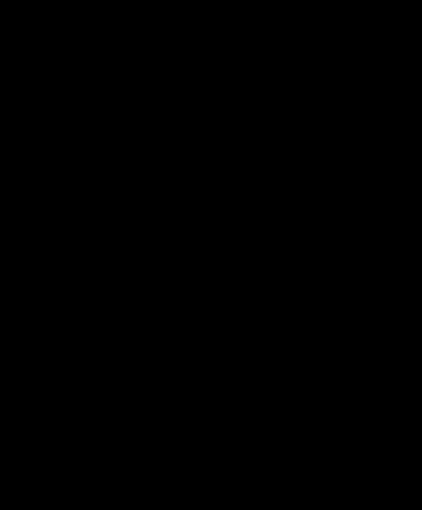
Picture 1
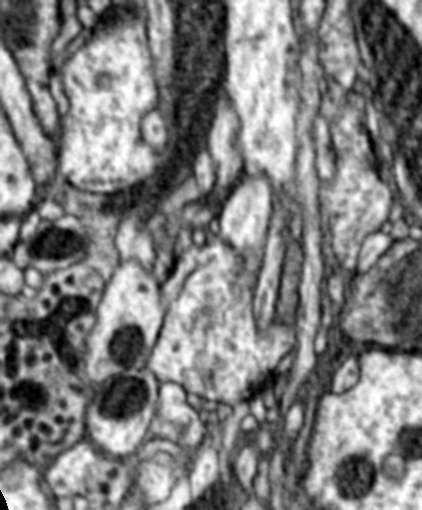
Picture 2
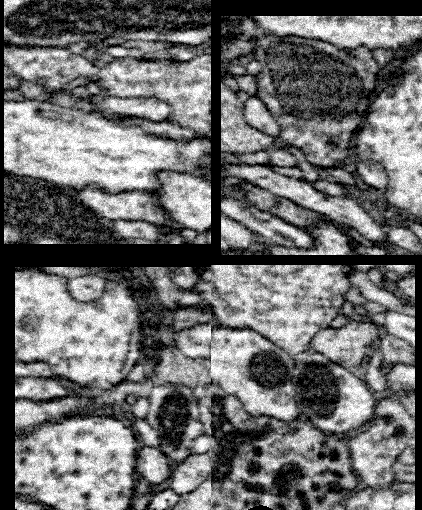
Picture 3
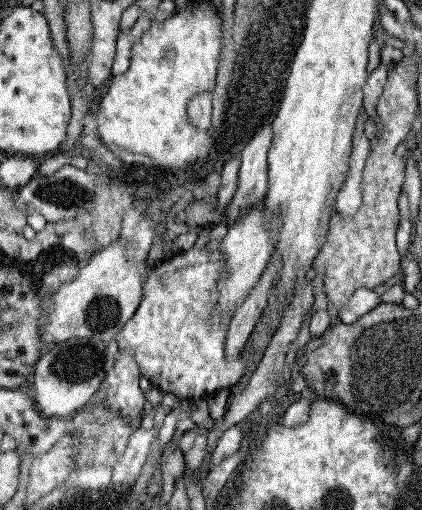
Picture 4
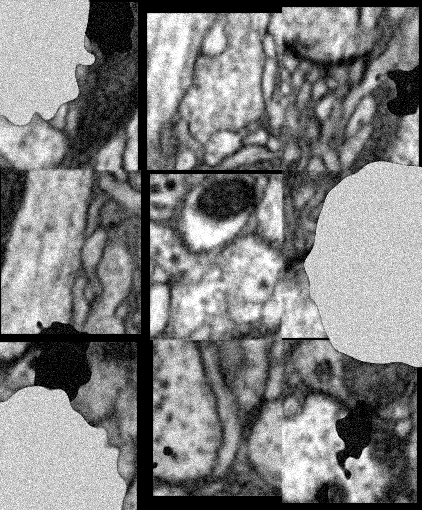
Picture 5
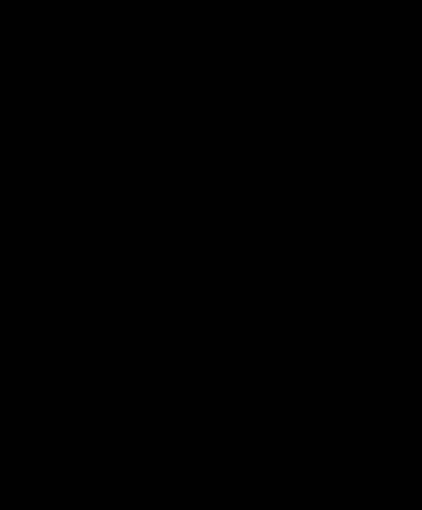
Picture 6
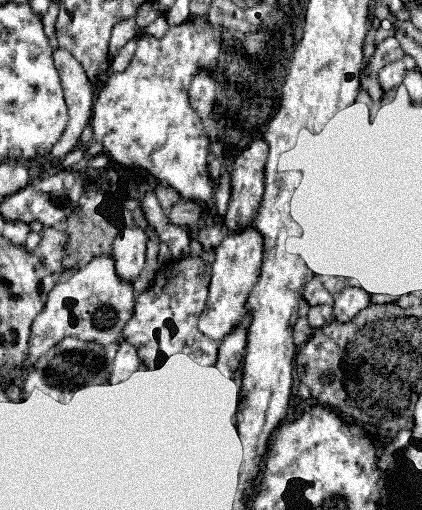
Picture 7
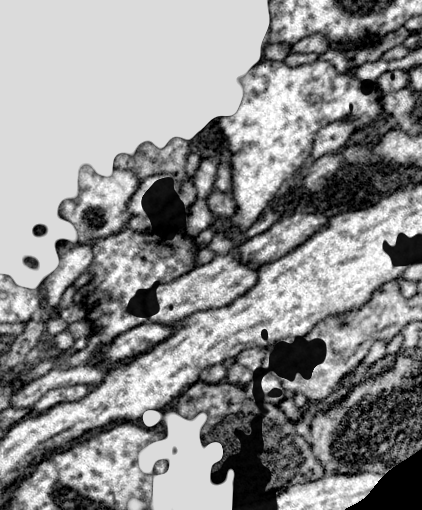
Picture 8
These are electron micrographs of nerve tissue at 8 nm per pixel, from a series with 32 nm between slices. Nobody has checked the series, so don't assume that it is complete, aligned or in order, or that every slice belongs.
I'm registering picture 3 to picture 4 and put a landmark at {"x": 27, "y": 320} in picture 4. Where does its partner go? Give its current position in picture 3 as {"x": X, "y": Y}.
{"x": 281, "y": 444}

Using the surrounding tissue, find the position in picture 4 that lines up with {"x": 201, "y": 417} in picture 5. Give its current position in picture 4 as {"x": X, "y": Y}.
{"x": 48, "y": 91}

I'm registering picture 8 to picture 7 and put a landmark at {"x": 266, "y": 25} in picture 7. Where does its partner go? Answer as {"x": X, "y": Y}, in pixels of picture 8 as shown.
{"x": 420, "y": 144}

